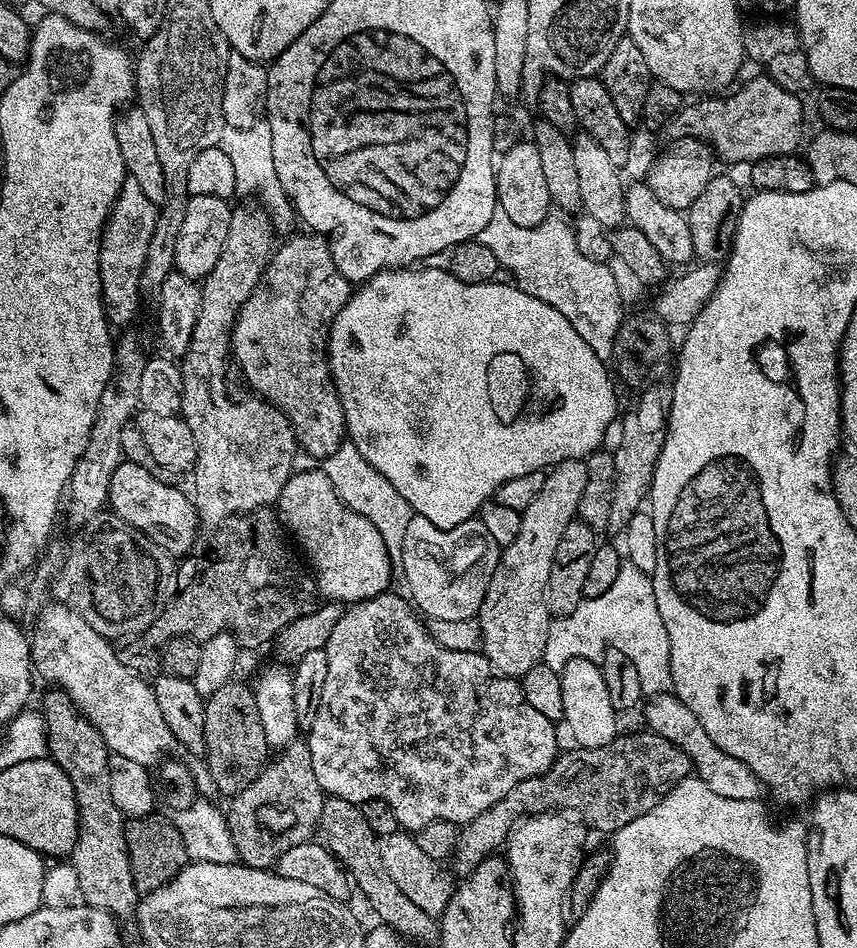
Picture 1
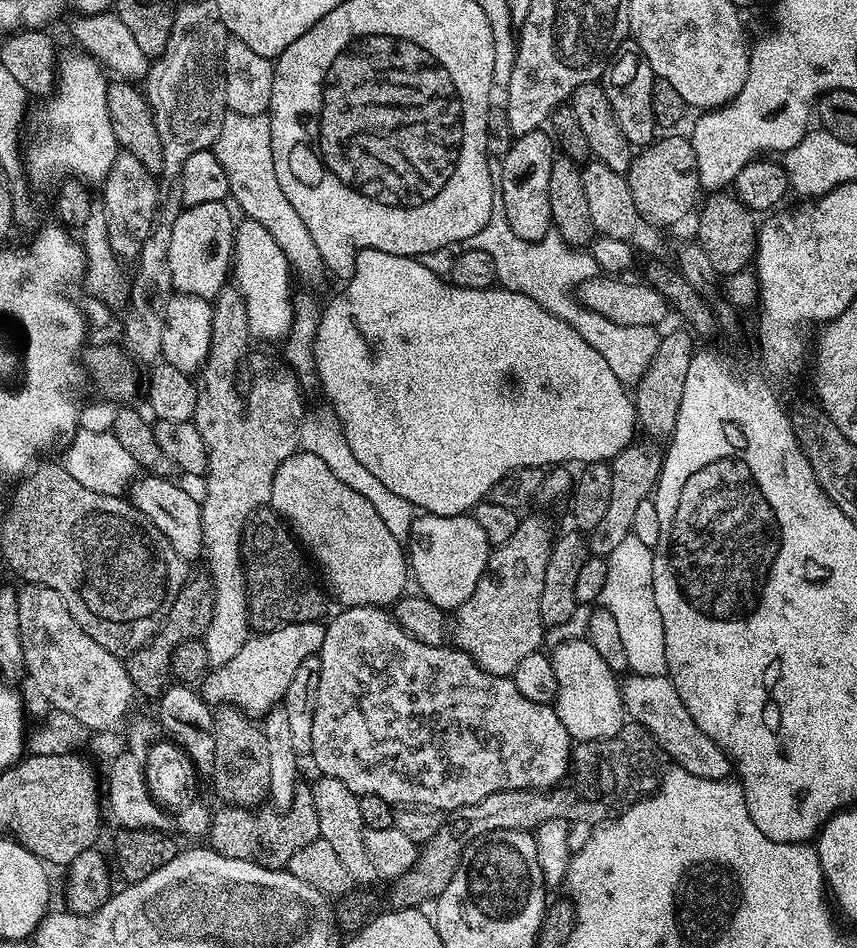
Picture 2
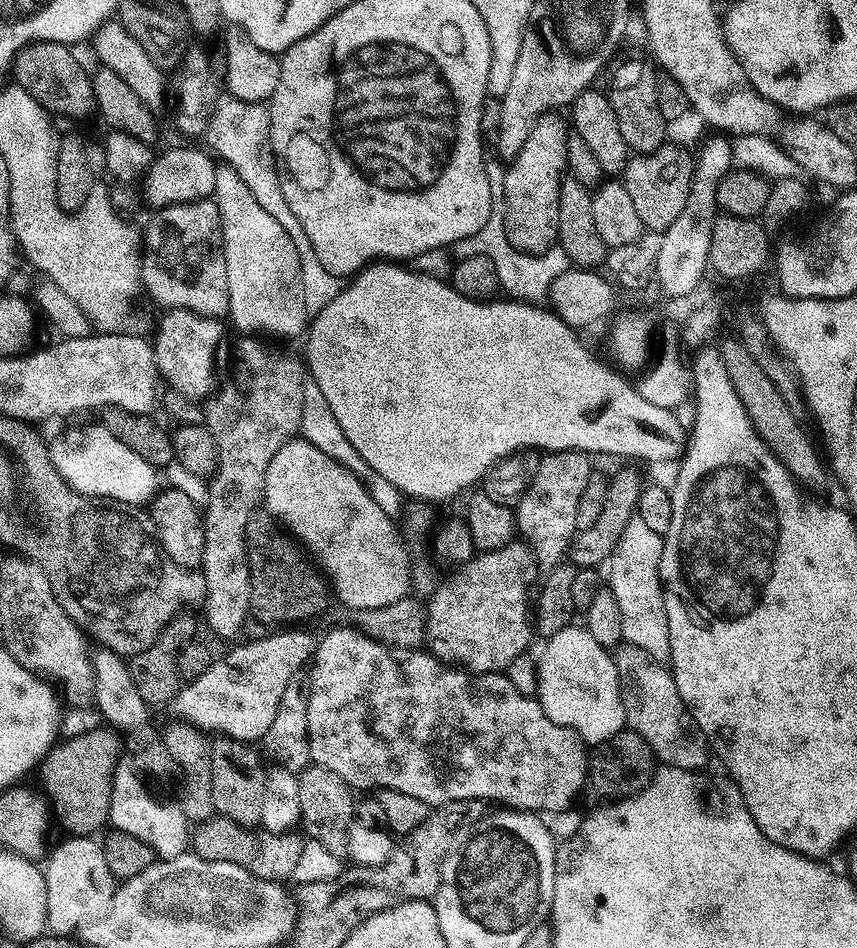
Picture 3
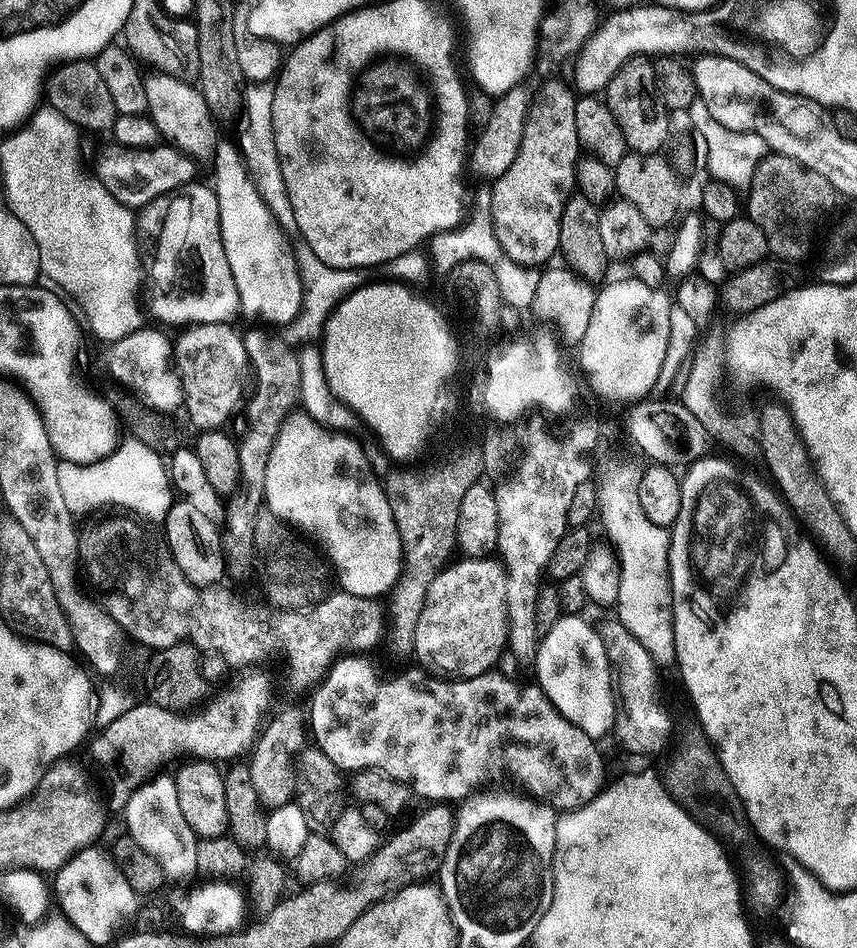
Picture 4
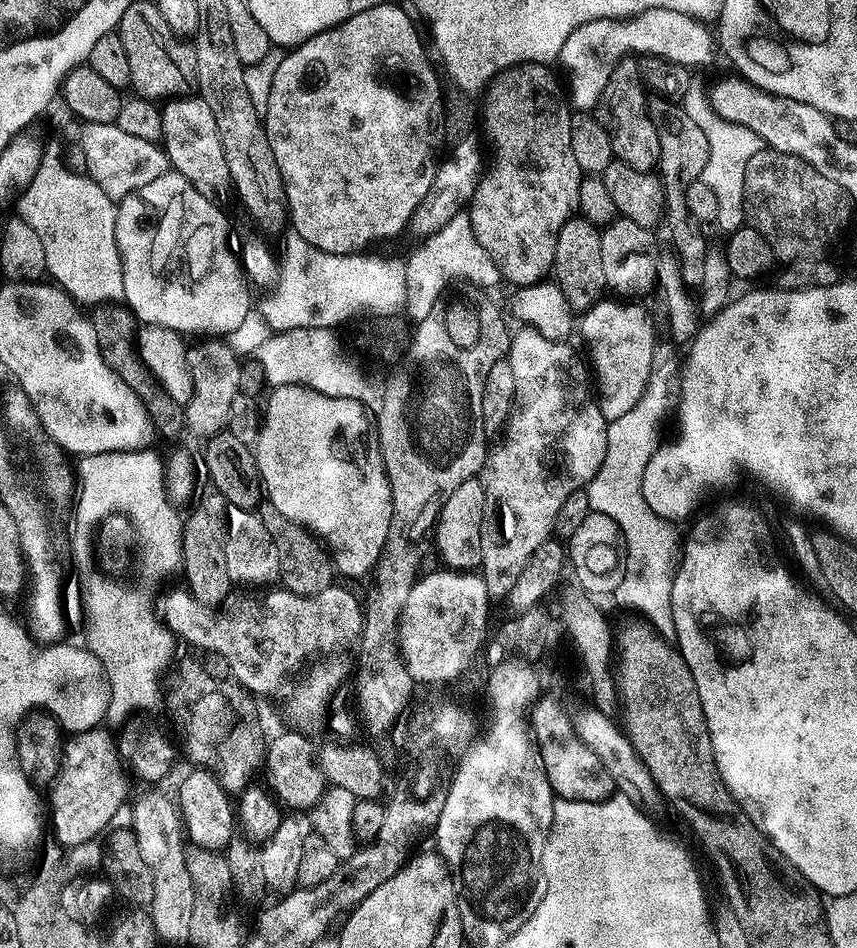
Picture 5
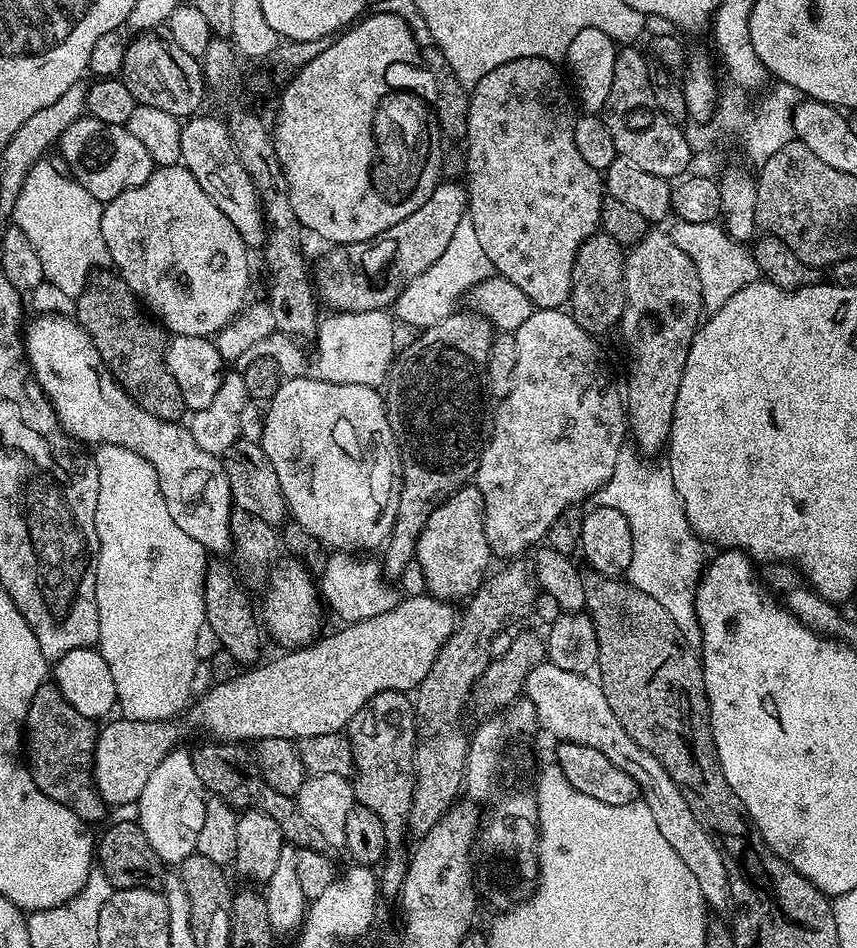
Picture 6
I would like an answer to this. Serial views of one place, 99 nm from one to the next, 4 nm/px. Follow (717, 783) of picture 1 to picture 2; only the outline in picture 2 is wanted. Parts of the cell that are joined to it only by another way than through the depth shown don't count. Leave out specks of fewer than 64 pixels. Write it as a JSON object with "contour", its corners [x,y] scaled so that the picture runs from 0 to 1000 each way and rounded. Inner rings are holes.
{"contour":[[[733,711],[727,714],[722,725],[729,752],[761,775],[762,781],[765,782],[765,788],[778,801],[781,797],[785,802],[783,805],[788,809],[814,821],[851,822],[856,810],[854,803],[831,780],[819,774],[819,770],[814,770],[810,757],[805,757],[805,749],[800,749],[796,736],[791,736],[791,728],[778,712]]]}

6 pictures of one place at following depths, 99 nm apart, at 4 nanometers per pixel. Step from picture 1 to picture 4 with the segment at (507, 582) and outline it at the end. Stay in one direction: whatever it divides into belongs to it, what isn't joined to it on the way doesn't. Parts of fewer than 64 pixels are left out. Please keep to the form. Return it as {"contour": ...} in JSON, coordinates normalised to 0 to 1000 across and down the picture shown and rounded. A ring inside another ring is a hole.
{"contour":[[[537,589],[510,605],[497,622],[497,631],[483,651],[485,664],[478,667],[481,688],[496,706],[523,715],[561,713],[582,701],[583,691],[593,682],[590,614],[593,604],[579,589]]]}

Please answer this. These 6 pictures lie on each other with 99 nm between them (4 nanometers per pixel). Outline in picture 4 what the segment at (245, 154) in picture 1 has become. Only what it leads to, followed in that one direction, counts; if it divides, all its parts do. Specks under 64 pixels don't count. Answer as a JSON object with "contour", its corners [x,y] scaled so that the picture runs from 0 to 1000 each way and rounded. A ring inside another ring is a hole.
{"contour":[[[300,84],[291,88],[285,93],[285,113],[282,120],[289,124],[289,132],[285,135],[285,143],[291,148],[287,157],[287,172],[289,182],[294,186],[295,193],[300,196],[300,203],[307,209],[315,226],[324,234],[324,238],[337,251],[349,250],[348,234],[343,234],[343,222],[338,217],[338,205],[334,205],[334,192],[329,192],[329,175],[322,161],[322,155],[317,149],[320,133],[317,132],[317,117],[320,108],[321,88],[317,84]],[[347,252],[341,257],[341,264],[345,270],[347,285],[350,286],[354,308],[350,329],[341,339],[330,343],[329,355],[340,365],[363,364],[375,355],[384,331],[397,322],[398,316],[414,304],[421,303],[421,288],[414,283],[380,281],[380,276],[376,276],[376,272],[371,272],[371,268],[366,268],[366,264],[362,264],[359,256],[352,252]]]}

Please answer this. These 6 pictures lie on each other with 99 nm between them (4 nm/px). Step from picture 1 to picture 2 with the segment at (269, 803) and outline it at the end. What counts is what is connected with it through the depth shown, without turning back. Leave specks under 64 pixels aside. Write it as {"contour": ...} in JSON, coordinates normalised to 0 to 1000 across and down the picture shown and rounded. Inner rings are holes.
{"contour":[[[349,830],[337,853],[319,853],[313,850],[282,852],[275,849],[257,850],[244,864],[240,878],[244,893],[261,904],[282,904],[308,917],[333,917],[344,898],[358,888],[372,885],[371,863],[369,861],[363,832]]]}

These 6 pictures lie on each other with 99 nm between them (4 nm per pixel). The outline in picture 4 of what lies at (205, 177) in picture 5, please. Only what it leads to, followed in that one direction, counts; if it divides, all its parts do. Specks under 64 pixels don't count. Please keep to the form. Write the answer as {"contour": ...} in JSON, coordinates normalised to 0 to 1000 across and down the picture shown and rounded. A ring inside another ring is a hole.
{"contour":[[[190,78],[174,79],[168,90],[173,109],[170,121],[180,129],[180,133],[184,133],[188,145],[200,155],[216,160],[230,171],[246,170],[254,149],[254,142],[252,142],[254,131],[243,114],[240,103],[233,98],[232,92],[218,84],[209,84]]]}

